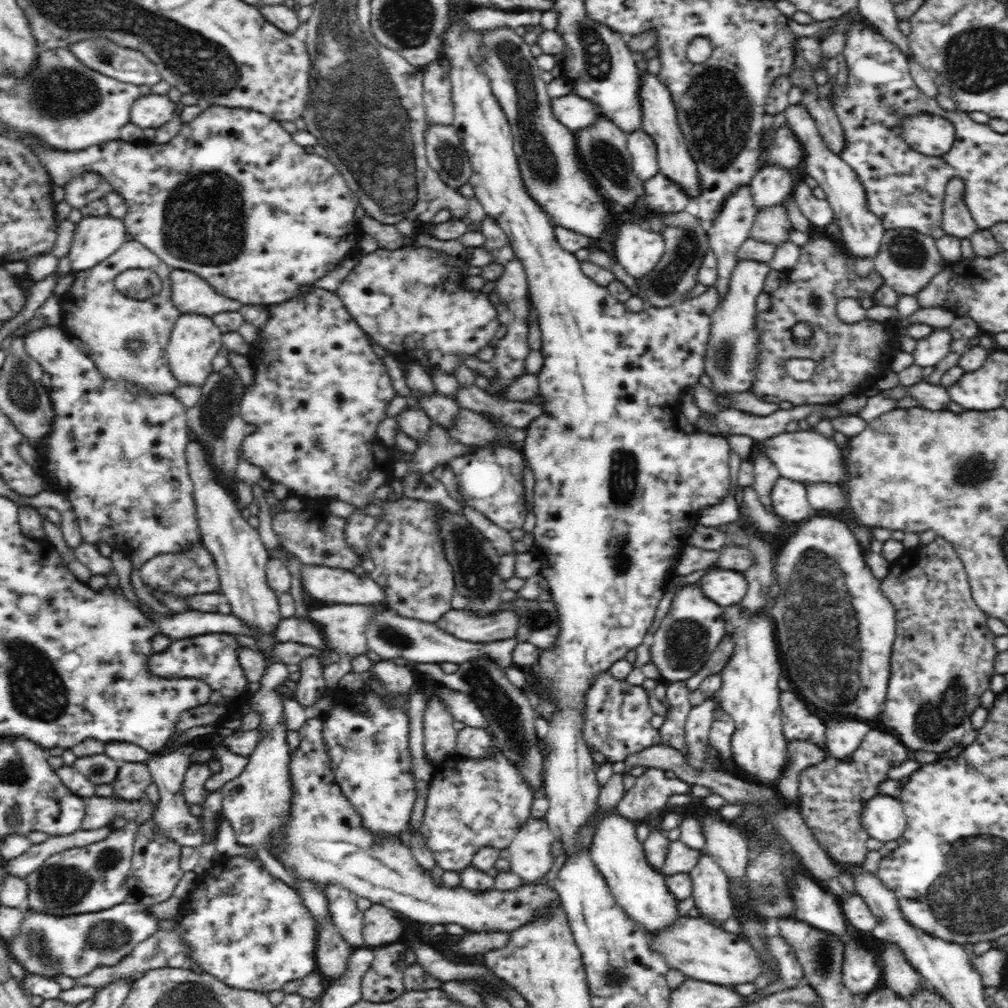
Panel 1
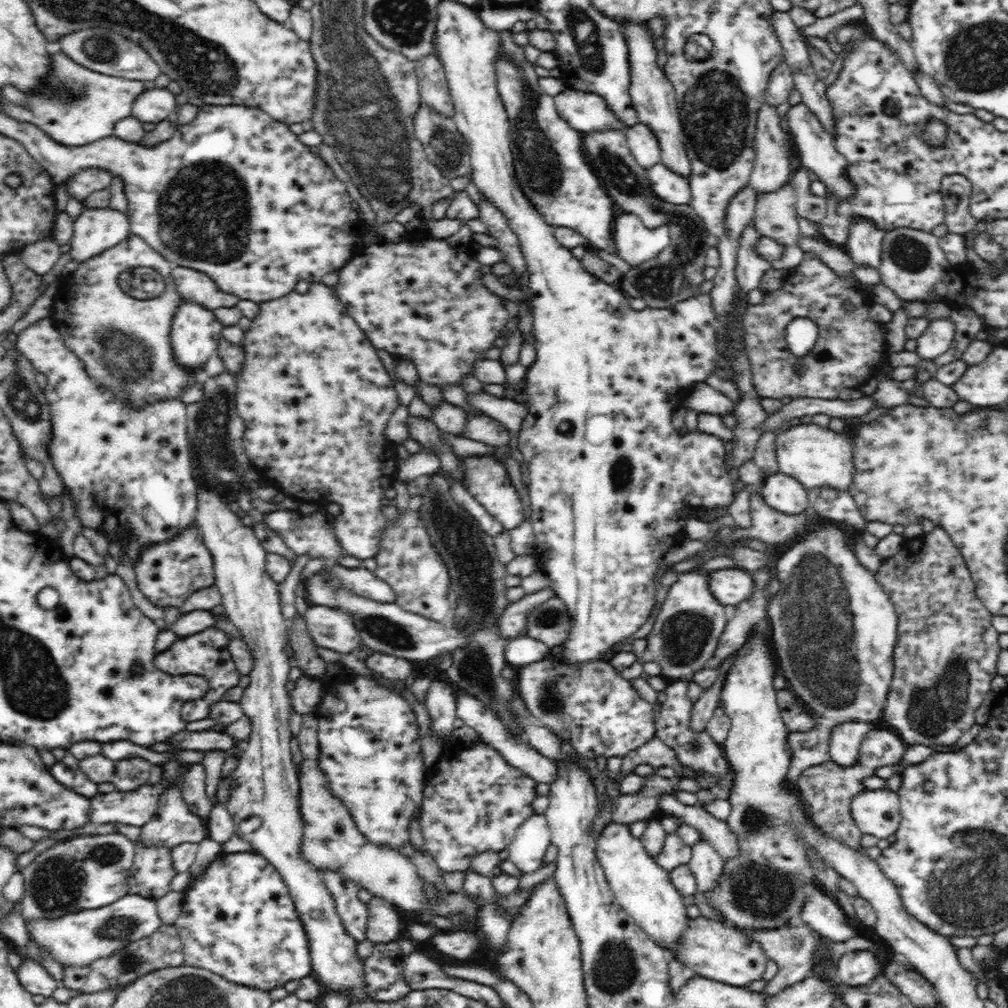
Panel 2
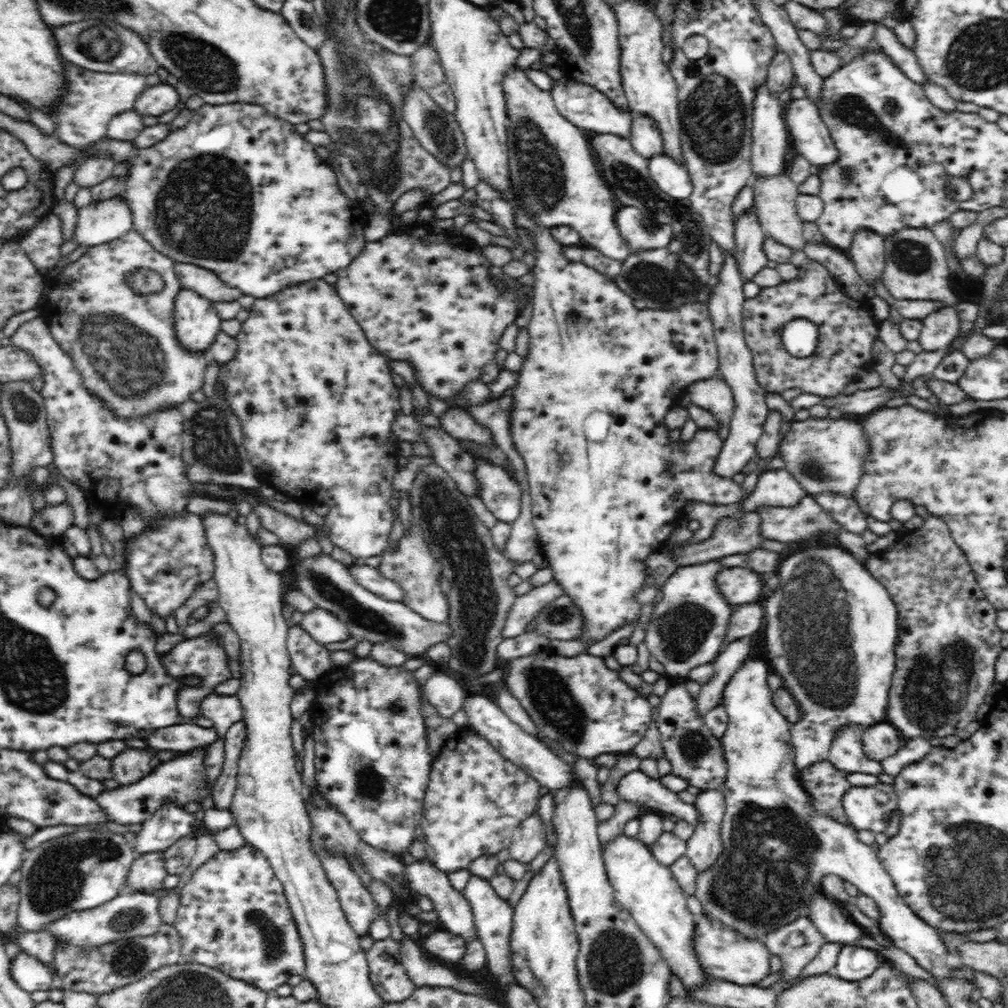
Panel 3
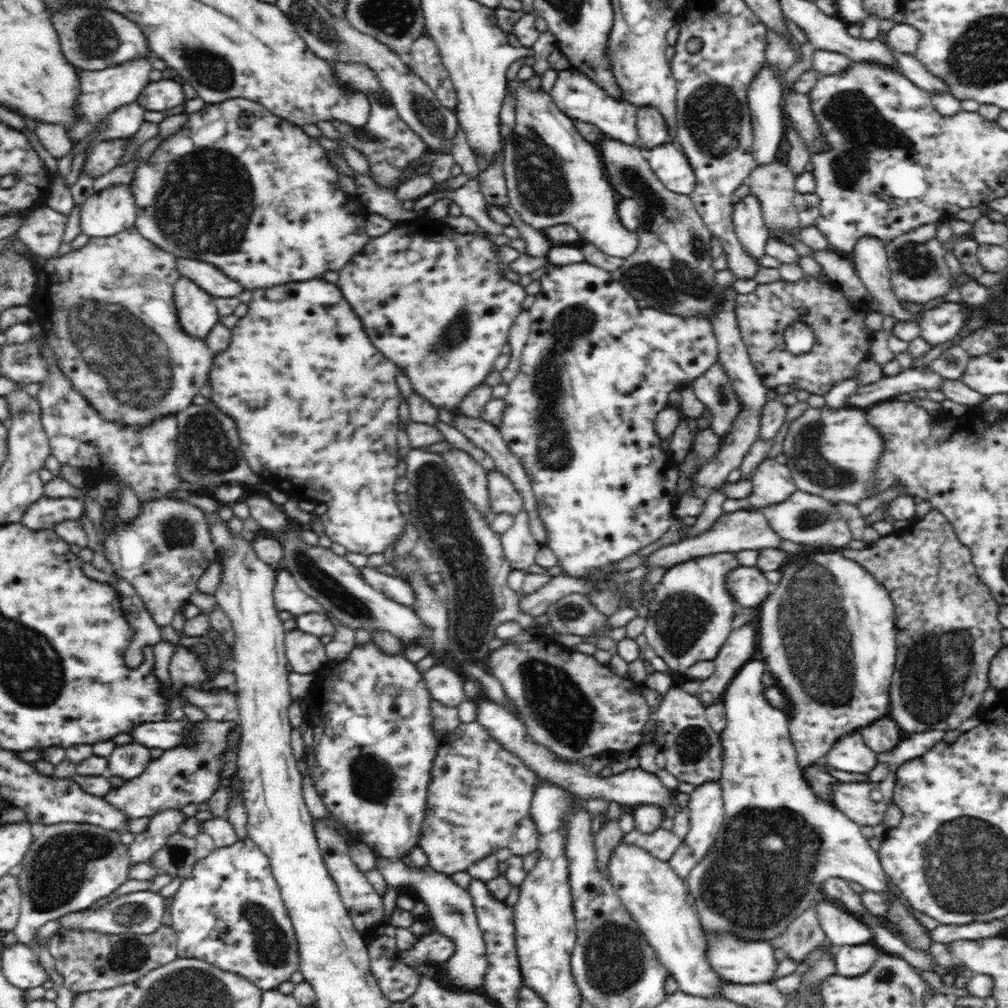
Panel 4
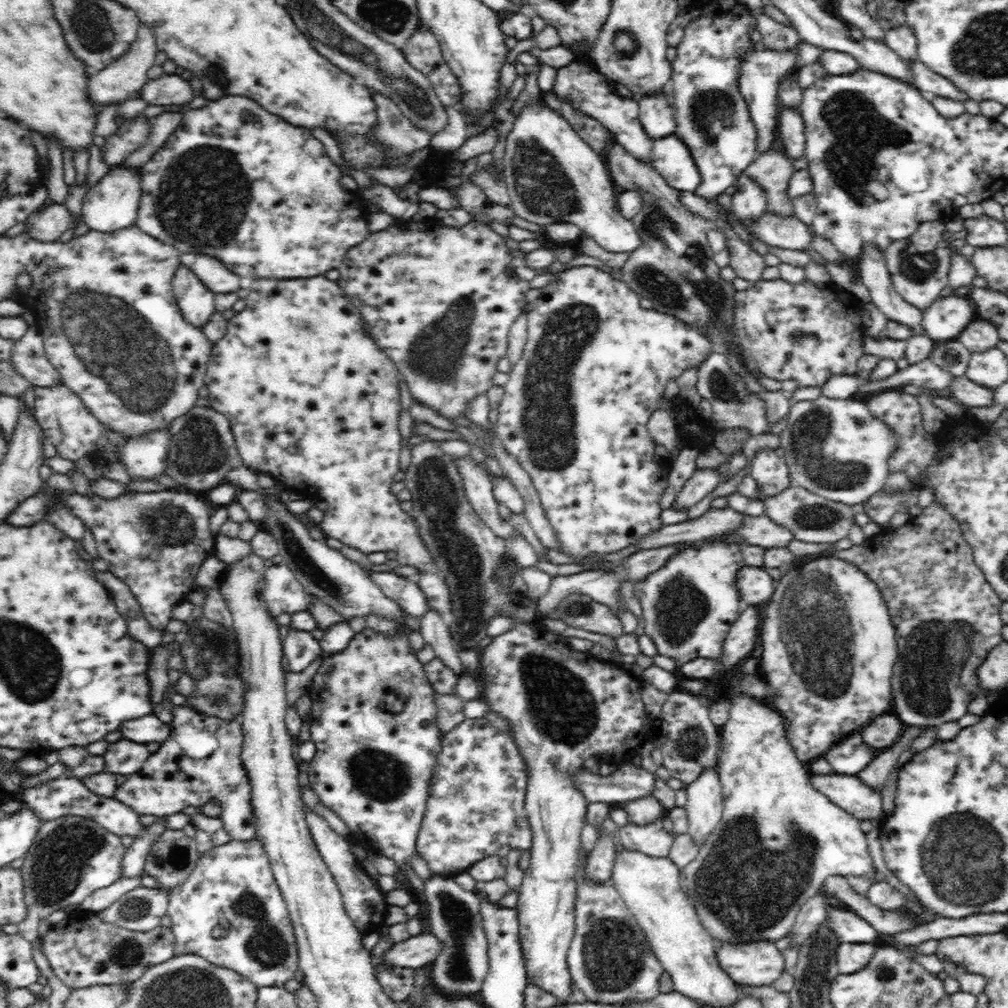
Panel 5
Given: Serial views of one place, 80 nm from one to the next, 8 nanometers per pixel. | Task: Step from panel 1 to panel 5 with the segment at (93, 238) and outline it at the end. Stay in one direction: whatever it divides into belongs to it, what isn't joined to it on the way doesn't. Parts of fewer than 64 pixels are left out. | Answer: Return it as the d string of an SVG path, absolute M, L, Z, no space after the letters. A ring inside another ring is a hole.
M116 164L90 187L83 198L81 218L90 231L112 233L135 224L141 201L142 173L140 169L130 170L127 166Z

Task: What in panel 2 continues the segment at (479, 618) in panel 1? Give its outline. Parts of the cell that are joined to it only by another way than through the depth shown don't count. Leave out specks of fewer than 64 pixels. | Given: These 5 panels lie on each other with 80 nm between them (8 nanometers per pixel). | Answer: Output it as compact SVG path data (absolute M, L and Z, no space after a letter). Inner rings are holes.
M547 587L529 595L525 594L519 601L509 604L495 622L499 628L499 635L507 640L522 635L526 626L527 614L537 607L537 604L546 602L554 596L555 592Z

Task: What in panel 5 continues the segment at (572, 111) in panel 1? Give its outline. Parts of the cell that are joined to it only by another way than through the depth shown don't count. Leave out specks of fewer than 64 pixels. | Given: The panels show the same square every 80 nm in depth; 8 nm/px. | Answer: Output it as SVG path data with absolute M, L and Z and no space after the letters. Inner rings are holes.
M574 60L568 65L557 69L553 91L582 114L600 121L610 131L614 142L622 145L634 157L651 164L651 152L654 139L650 138L642 128L639 119L639 104L634 98L625 99L614 95L608 88L608 78L592 68L586 60Z

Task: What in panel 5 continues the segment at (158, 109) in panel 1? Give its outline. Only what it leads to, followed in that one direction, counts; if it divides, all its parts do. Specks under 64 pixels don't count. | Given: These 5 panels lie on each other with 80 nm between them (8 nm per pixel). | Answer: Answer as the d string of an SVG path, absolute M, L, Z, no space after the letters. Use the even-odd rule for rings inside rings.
M160 76L150 79L140 90L142 100L150 106L184 105L195 97L192 88L180 76Z

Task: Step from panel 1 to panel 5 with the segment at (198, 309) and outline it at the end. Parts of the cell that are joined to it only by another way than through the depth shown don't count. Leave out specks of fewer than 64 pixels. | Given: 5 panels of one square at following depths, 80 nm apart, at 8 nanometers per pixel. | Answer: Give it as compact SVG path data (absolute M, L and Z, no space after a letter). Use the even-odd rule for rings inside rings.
M181 254L180 265L188 267L200 279L200 283L214 294L236 293L246 284L242 278L228 270L224 263L208 254Z

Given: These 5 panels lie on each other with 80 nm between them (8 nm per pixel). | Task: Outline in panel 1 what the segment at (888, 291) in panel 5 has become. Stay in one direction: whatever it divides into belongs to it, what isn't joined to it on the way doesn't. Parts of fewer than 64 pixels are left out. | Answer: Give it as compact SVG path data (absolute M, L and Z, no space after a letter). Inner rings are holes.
M803 103L789 105L785 110L786 126L796 135L804 152L805 170L814 178L825 192L824 198L829 202L833 210L833 216L838 220L838 226L842 231L842 244L854 254L854 257L874 258L880 251L883 236L886 232L882 221L868 209L866 203L866 191L854 169L834 154L822 140L818 132L815 120Z

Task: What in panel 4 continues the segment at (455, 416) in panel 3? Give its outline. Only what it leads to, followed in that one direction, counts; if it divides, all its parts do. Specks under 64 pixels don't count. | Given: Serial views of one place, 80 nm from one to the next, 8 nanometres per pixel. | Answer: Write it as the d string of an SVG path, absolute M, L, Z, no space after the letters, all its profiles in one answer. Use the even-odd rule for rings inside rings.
M461 412L456 413L456 420L454 420L451 425L454 426L456 430L462 432L462 434L478 448L482 448L487 456L489 456L489 464L496 467L498 471L504 473L513 482L513 485L518 489L520 495L522 495L523 509L527 511L530 517L530 531L532 531L532 535L534 535L534 538L536 538L540 544L546 544L547 532L545 532L545 526L542 524L540 517L538 517L538 504L536 504L534 498L531 480L528 474L526 474L521 460L508 448L506 441L502 438L500 430L482 419L468 417L461 414Z

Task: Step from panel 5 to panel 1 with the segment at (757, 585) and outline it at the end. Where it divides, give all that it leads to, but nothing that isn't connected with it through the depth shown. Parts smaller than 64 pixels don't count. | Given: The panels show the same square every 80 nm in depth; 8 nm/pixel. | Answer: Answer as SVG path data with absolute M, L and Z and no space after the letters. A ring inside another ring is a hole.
M714 568L702 575L699 587L706 598L725 607L739 604L746 594L748 581L742 572Z

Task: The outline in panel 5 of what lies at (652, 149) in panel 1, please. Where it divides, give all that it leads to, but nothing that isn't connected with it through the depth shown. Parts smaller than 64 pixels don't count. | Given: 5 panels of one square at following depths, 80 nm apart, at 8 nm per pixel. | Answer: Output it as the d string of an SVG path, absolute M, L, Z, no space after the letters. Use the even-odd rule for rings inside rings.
M660 92L656 96L639 96L639 119L644 132L654 140L675 132L675 108L672 97Z

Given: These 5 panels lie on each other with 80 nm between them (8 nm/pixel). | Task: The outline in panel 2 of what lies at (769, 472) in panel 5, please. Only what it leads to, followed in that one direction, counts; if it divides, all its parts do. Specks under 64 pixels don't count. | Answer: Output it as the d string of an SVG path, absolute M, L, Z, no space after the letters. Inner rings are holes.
M776 472L759 486L760 497L773 510L788 515L800 515L809 510L807 489L793 476Z

